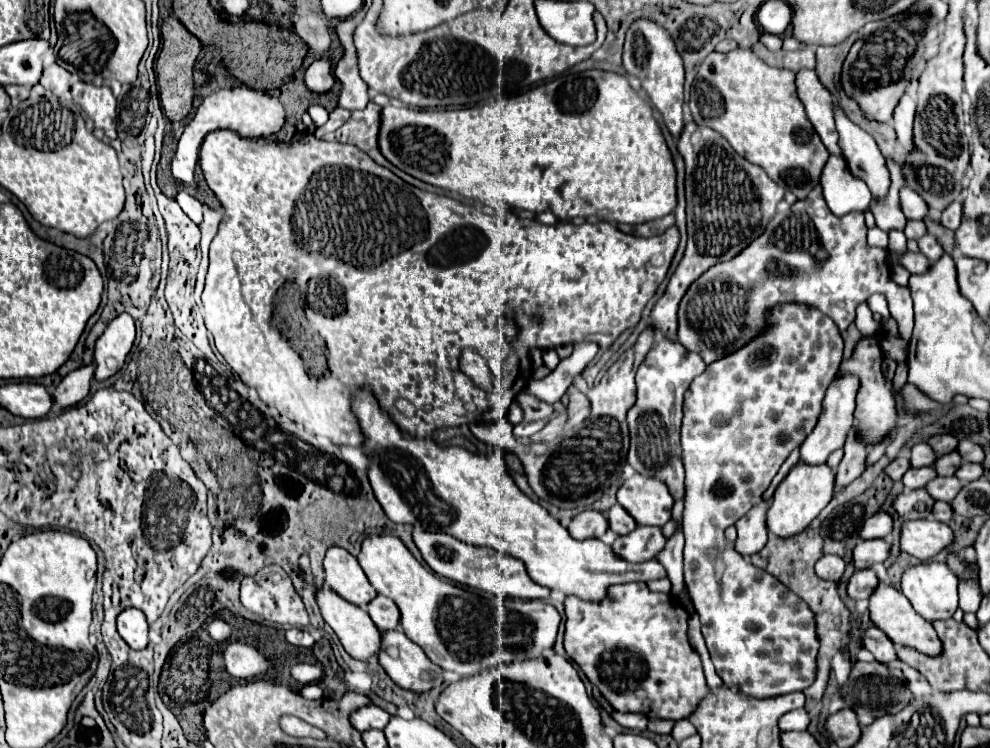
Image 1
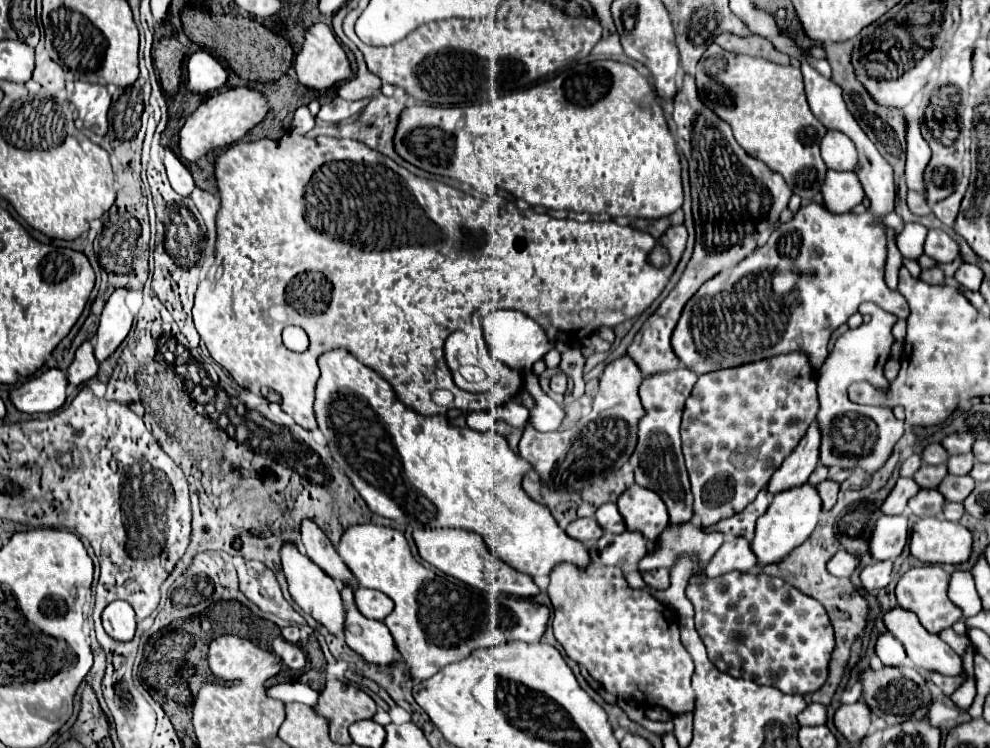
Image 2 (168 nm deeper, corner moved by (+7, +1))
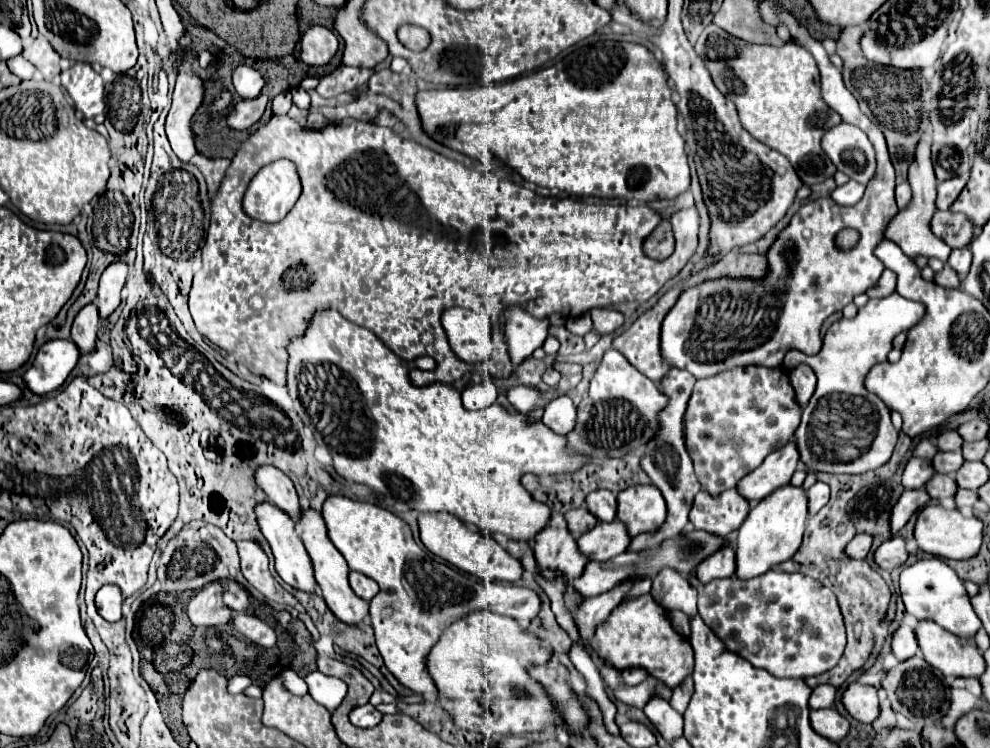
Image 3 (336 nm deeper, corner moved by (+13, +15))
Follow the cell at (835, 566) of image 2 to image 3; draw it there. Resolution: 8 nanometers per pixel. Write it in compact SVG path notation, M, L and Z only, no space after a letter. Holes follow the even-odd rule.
M859 533L855 535L849 543L847 543L847 555L851 559L865 559L869 549L871 549L871 543L873 543L873 537L871 535L865 535L865 533Z

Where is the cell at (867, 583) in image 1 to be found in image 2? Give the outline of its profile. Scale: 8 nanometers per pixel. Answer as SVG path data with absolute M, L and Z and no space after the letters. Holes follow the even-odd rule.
M877 561L861 571L861 581L867 591L883 589L893 579L893 561Z

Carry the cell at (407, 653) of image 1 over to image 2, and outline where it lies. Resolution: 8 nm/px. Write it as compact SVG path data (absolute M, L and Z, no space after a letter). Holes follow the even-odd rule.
M341 585L339 593L345 605L345 643L369 663L393 663L395 647L385 623L367 619L359 613L353 601L353 587Z

